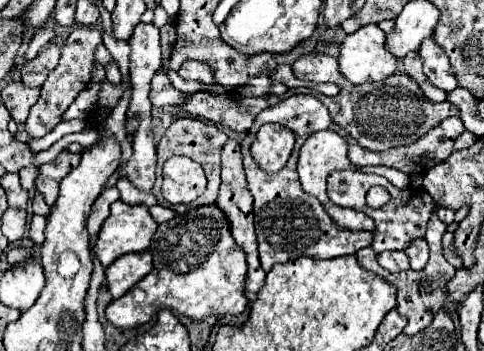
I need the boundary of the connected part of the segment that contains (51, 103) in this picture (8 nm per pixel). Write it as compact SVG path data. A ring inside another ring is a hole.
M74 27L70 37L66 39L66 43L62 45L60 63L50 71L46 83L40 89L38 103L30 109L28 121L24 123L26 133L30 137L44 137L46 133L50 133L62 121L64 111L78 97L78 93L82 89L86 89L86 85L90 83L90 73L92 73L92 65L94 65L94 49L100 43L102 43L102 35L96 29L92 29L92 27Z

